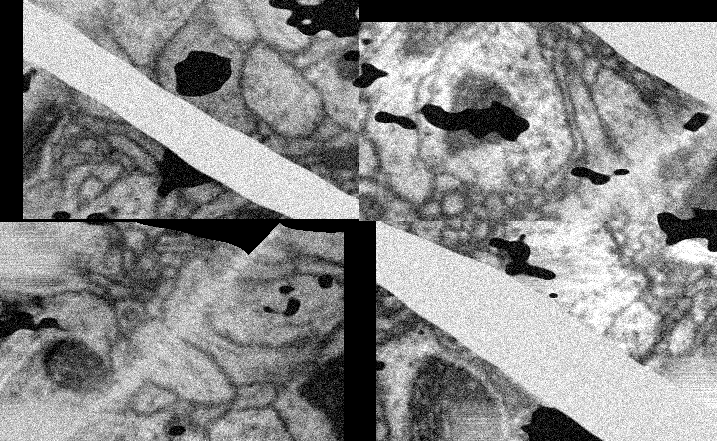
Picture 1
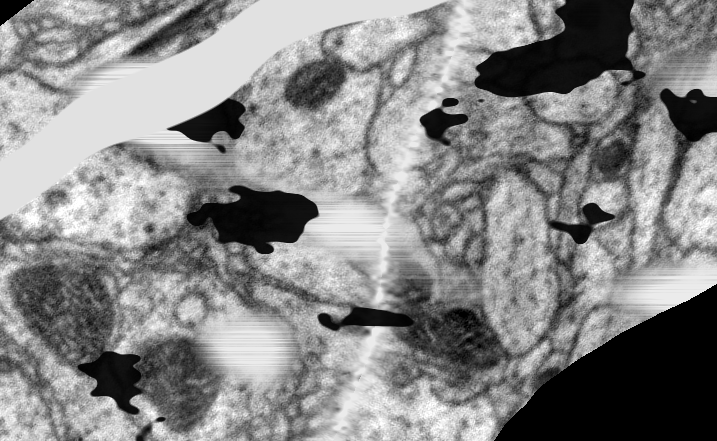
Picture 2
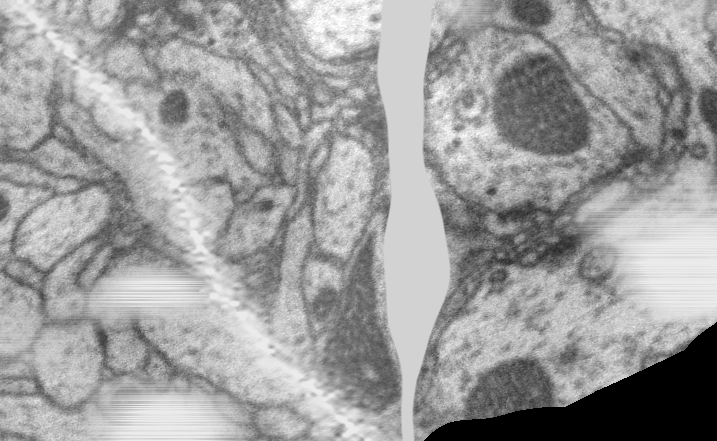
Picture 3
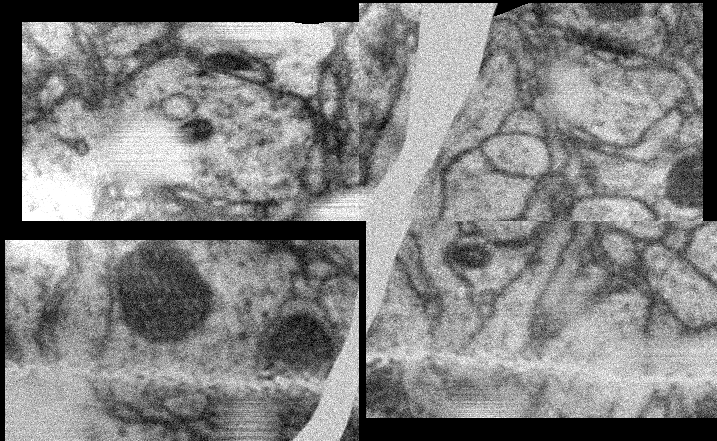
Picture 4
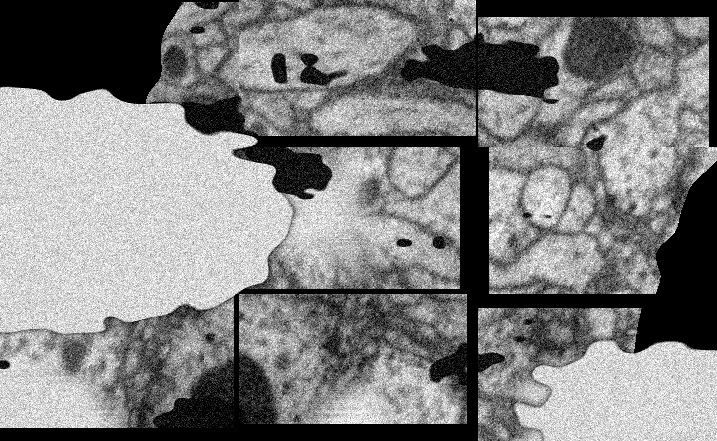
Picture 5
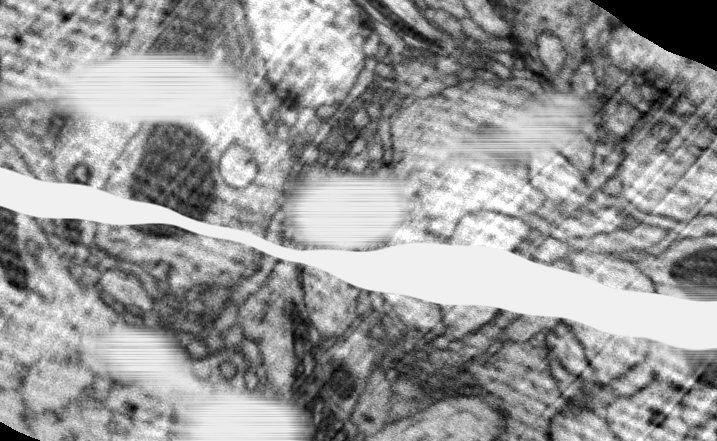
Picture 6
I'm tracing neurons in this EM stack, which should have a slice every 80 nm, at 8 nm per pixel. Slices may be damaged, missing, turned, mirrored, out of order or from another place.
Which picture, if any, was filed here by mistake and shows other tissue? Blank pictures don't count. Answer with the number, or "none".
none

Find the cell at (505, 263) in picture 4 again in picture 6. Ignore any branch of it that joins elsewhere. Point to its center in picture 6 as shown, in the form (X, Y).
(417, 310)

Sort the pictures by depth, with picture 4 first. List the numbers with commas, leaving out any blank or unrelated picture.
4, 5, 3, 6, 2, 1

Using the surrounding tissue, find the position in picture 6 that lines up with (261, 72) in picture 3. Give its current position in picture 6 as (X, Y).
(396, 117)

